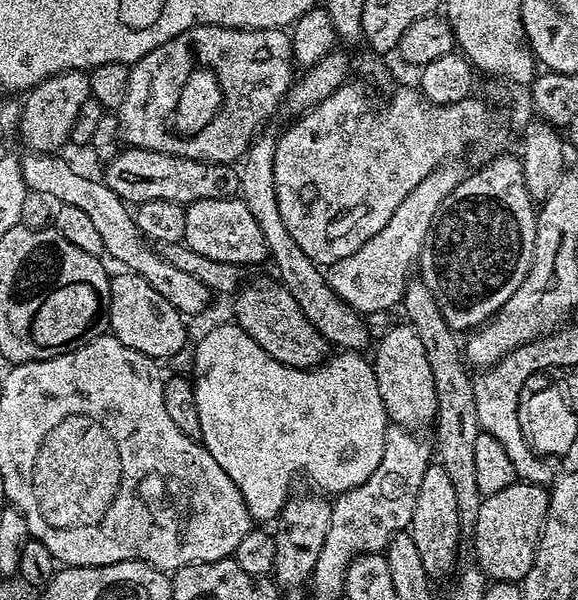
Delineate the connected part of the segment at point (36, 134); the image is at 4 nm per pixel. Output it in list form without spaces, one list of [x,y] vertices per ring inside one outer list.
[[[61,71],[52,77],[48,77],[40,85],[31,87],[25,92],[20,103],[20,114],[18,116],[17,134],[22,134],[22,139],[27,143],[29,150],[34,153],[58,153],[62,146],[67,146],[72,125],[76,121],[76,113],[80,113],[80,105],[91,98],[90,77],[84,71]]]

